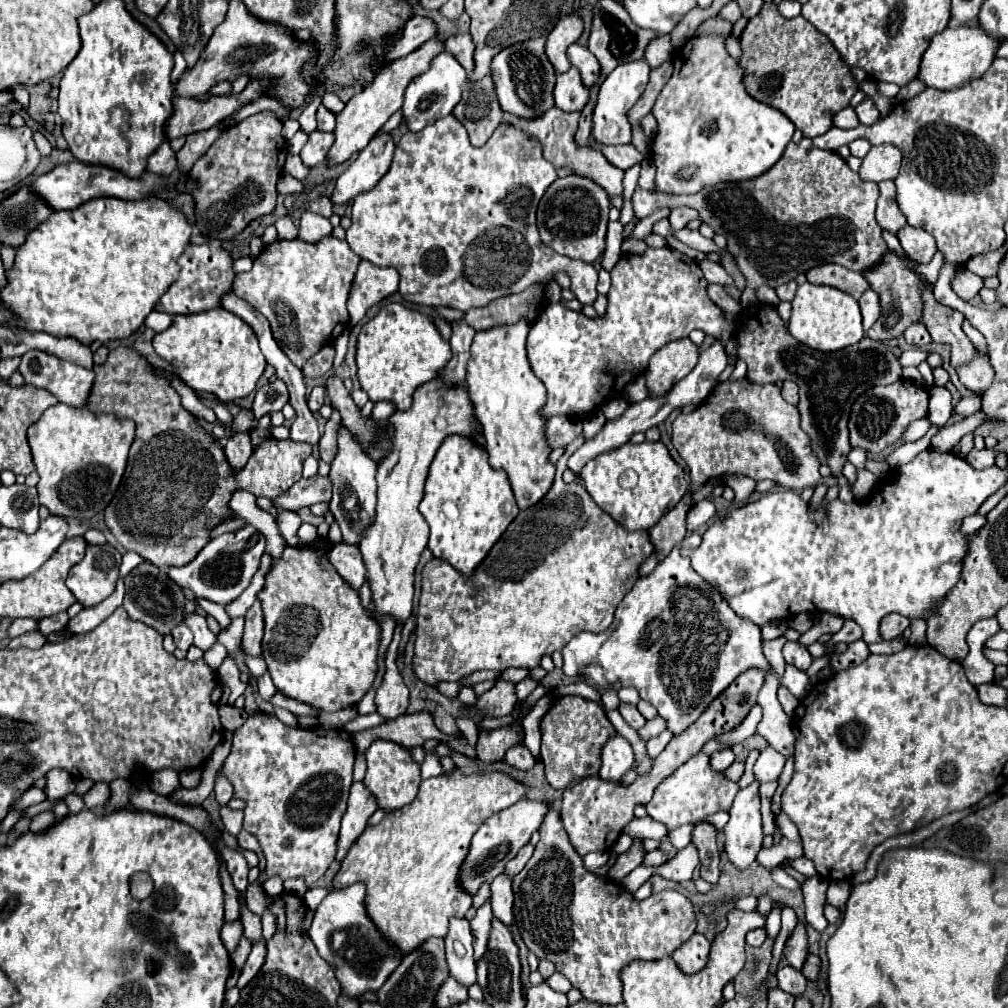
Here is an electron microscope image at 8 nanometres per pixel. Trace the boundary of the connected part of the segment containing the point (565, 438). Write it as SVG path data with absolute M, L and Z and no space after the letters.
M550 418L546 422L546 442L554 448L566 448L570 442L574 442L582 432L582 422L574 422L572 418Z

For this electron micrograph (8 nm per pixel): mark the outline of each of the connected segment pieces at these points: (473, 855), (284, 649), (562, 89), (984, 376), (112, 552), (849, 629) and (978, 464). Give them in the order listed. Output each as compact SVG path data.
M520 800L516 802L514 806L490 816L480 828L478 832L474 834L472 838L472 844L470 844L470 854L462 866L462 886L470 892L470 894L476 894L480 884L482 882L490 882L494 880L496 876L502 874L504 866L508 860L512 860L518 850L522 846L526 846L530 842L530 836L534 832L540 830L546 814L550 810L550 804L544 802L544 800Z
M314 542L314 544L308 544L304 548L294 548L294 546L286 546L282 556L274 562L272 570L266 574L266 584L264 588L258 592L258 600L262 604L262 612L264 612L264 622L266 622L266 630L264 630L264 640L262 640L262 658L266 660L268 664L268 672L276 684L276 688L286 694L286 696L292 696L296 700L302 700L302 702L308 702L324 712L336 712L340 708L346 708L346 706L356 706L358 700L374 686L376 682L376 676L378 676L378 650L380 650L380 640L382 640L382 628L380 624L374 620L374 616L370 614L368 608L362 606L362 600L360 600L360 592L354 590L338 572L336 568L330 564L330 558L328 558L328 550L326 550L326 542Z
M574 66L566 74L560 74L556 78L554 102L556 102L556 108L564 112L580 112L586 106L588 88L582 84L580 74Z
M978 354L978 358L974 362L958 368L956 372L960 376L960 382L968 390L972 390L976 396L984 396L984 392L994 382L994 370L992 370L988 358L984 358L982 354Z
M88 546L86 558L72 566L66 586L84 608L92 608L114 592L120 564L122 554L114 546Z
M844 620L842 630L832 636L832 640L828 642L828 648L832 650L832 646L834 646L836 642L846 642L846 644L850 644L850 642L854 642L854 640L858 640L858 638L862 638L862 628L860 628L854 620Z
M972 450L966 456L966 462L972 468L988 468L994 464L994 458L996 458L996 452L992 452L992 450Z

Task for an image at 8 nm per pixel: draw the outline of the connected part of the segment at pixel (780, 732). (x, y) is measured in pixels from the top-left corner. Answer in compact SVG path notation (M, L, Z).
M766 680L758 693L757 702L764 710L762 722L758 724L758 734L768 740L772 748L776 748L786 758L794 752L794 734L790 730L790 716L784 712L782 704L776 698L780 682L778 680Z

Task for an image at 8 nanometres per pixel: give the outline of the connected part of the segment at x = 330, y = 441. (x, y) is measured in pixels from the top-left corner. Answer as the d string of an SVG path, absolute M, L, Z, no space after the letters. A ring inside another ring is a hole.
M334 410L330 420L326 422L326 430L320 438L320 444L318 444L318 452L320 452L320 460L322 462L332 462L334 460L334 454L336 454L336 430L338 430L338 424L340 424L340 414Z

